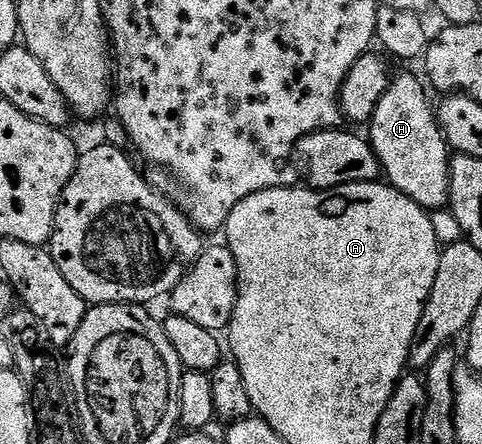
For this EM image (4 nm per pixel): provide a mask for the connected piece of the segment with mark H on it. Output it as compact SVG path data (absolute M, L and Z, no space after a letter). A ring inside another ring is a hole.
M398 74L391 78L386 92L380 97L380 105L376 105L370 118L368 138L382 166L385 182L416 201L416 205L437 213L450 202L452 151L438 128L435 108L426 100L427 88L419 79L414 75Z

